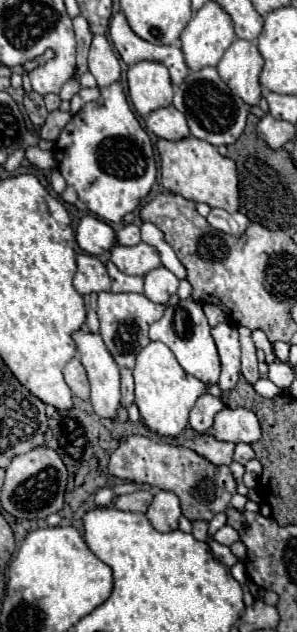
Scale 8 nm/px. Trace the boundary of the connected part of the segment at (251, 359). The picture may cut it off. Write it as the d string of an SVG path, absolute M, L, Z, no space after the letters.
M238 327L238 329L240 329L240 345L242 345L242 375L246 377L248 383L254 383L260 377L256 347L250 337L250 329L246 327Z

